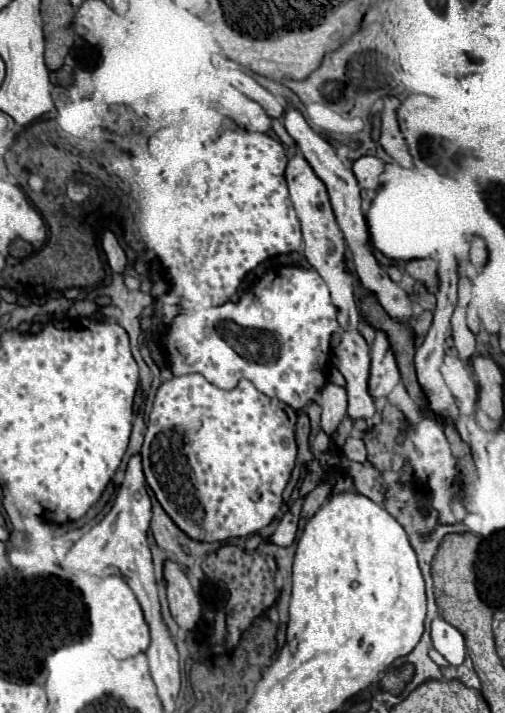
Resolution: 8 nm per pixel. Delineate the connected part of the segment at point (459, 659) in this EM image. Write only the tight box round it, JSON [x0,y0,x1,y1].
[432,617,468,665]

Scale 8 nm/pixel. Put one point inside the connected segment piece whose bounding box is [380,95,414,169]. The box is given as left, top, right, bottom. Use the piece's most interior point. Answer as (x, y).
(391, 139)

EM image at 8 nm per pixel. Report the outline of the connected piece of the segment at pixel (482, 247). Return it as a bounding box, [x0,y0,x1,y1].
[470,237,488,275]

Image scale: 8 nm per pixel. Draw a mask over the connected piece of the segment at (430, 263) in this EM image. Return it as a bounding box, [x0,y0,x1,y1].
[404,259,436,291]

